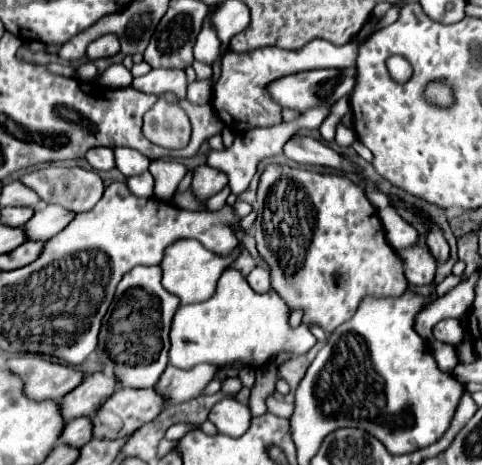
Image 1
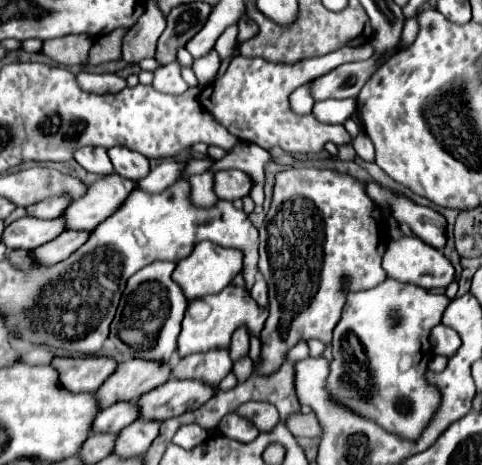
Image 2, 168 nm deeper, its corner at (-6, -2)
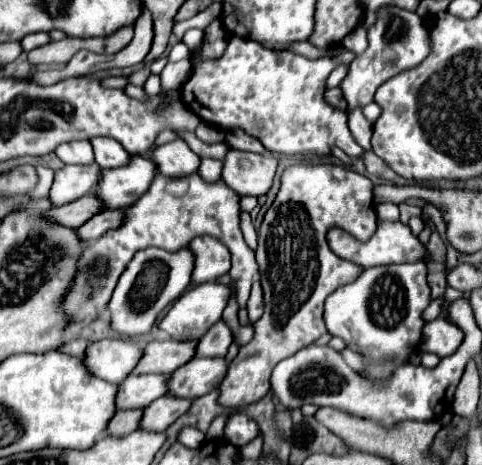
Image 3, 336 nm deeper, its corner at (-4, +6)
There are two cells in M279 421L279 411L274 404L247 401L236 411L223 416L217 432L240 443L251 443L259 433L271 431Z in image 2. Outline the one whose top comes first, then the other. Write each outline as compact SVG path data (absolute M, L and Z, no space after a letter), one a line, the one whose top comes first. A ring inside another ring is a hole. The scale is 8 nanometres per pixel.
M247 401L236 412L251 420L259 432L271 431L280 421L279 411L274 404L262 401Z
M236 411L228 412L223 416L217 432L240 443L251 443L260 433L251 420Z

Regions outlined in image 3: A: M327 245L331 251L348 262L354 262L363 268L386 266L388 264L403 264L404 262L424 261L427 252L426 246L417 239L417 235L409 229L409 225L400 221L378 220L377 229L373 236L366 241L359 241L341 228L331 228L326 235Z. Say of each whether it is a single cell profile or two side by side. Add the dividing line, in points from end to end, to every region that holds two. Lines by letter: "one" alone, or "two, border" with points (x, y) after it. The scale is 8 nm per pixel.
A: one

